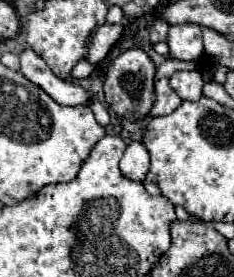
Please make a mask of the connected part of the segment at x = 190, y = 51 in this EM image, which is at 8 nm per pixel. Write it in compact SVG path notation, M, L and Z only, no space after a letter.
M183 23L169 27L169 57L183 61L201 61L203 59L203 29L199 25Z

